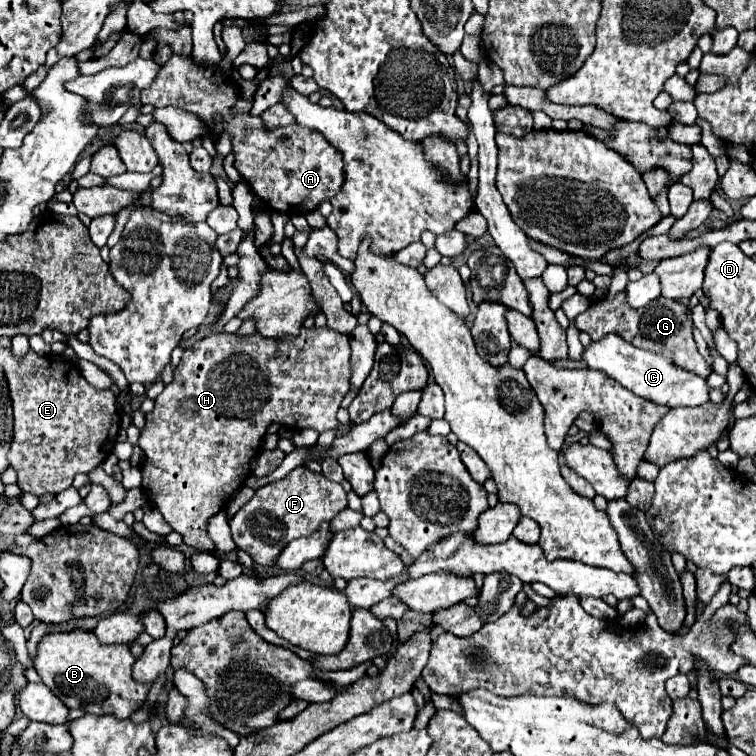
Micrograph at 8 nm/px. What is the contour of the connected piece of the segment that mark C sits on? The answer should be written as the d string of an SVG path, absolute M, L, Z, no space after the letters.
M606 334L598 342L592 342L584 350L582 360L588 364L588 368L608 374L612 380L620 382L624 388L656 404L666 404L670 408L676 408L676 406L700 406L708 402L710 388L706 386L704 378L678 368L674 362L668 362L668 358L664 356L658 356L628 344L618 334Z

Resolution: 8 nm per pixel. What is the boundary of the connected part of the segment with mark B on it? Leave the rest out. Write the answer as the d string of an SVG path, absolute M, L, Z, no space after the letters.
M76 628L70 632L54 632L46 636L38 646L36 672L42 682L54 690L62 700L80 700L64 702L70 708L82 708L88 714L114 714L118 720L126 720L136 708L146 700L148 686L140 686L132 680L134 656L130 654L128 644L100 644L92 630Z

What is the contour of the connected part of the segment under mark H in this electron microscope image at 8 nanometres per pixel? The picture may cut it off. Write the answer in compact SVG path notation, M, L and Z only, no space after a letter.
M302 326L300 334L298 336L284 336L284 338L266 338L262 334L252 334L252 336L240 336L240 334L210 334L208 338L196 342L192 348L184 350L182 354L182 360L180 364L176 366L174 370L174 380L162 390L162 394L154 400L154 410L146 416L146 428L142 430L140 434L140 448L144 450L146 454L146 462L142 464L142 488L148 496L148 500L162 512L164 520L184 536L184 544L192 546L192 548L198 548L198 550L204 550L204 552L210 552L214 550L214 544L212 540L208 538L206 534L206 524L208 524L208 518L214 516L218 510L222 510L230 498L244 486L246 478L250 476L250 462L260 454L262 450L262 438L268 430L270 424L278 422L290 430L304 430L304 428L314 428L316 432L326 432L326 430L332 430L336 432L338 436L344 436L352 430L352 422L348 424L342 424L338 418L336 418L336 412L340 408L340 402L342 398L346 396L348 392L348 380L350 380L350 340L348 336L324 326L324 328L318 328L318 326L312 326L312 328L306 328Z

